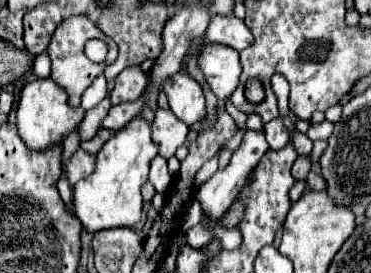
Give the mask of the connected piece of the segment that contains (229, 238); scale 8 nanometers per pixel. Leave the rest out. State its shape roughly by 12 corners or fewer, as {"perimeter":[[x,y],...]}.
{"perimeter":[[204,218],[216,238],[222,238],[224,250],[234,250],[242,244],[240,230],[222,230],[218,222]]}

